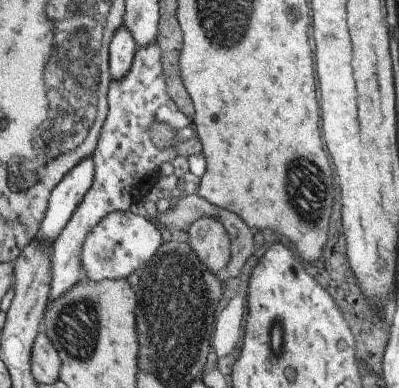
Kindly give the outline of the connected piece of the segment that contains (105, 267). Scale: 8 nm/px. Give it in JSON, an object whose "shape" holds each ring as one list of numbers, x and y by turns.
{"shape":[[122,211,107,215,91,232,87,235,83,247,83,270,87,273,86,278,102,281,106,278,128,279,134,273,141,274,142,269,150,263,151,259,159,252,162,245,162,233,158,231,157,225,148,218]]}

